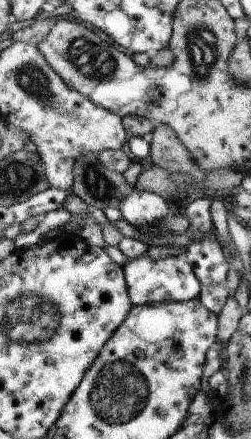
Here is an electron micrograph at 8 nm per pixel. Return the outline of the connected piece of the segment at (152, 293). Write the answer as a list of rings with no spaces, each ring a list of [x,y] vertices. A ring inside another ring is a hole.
[[[146,254],[144,257],[127,259],[127,263],[123,263],[122,268],[132,306],[146,305],[147,303],[190,301],[198,298],[202,289],[201,283],[193,274],[191,265],[183,257],[175,256],[152,260]]]

